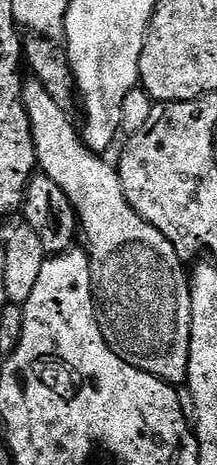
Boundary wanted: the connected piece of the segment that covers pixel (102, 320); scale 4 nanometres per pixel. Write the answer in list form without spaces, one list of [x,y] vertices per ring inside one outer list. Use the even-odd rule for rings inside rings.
[[[29,80],[22,85],[21,95],[23,96],[23,104],[27,112],[27,120],[31,124],[31,136],[35,140],[35,156],[37,157],[37,165],[40,173],[51,176],[51,180],[55,180],[55,184],[59,184],[59,188],[63,188],[63,192],[67,192],[67,196],[71,200],[71,204],[77,209],[77,220],[79,223],[80,233],[83,235],[84,245],[89,251],[89,263],[91,264],[91,284],[93,285],[93,303],[97,309],[97,323],[103,332],[103,340],[111,348],[111,352],[115,352],[115,356],[119,356],[127,364],[131,364],[135,368],[139,368],[143,372],[147,372],[156,378],[162,378],[170,384],[184,383],[189,376],[189,349],[191,348],[191,285],[190,275],[187,273],[186,263],[175,252],[175,248],[171,244],[171,240],[167,240],[167,236],[163,236],[163,232],[159,232],[159,228],[155,228],[151,224],[147,224],[147,220],[143,220],[143,216],[139,216],[139,212],[135,212],[135,208],[131,208],[131,204],[127,204],[127,196],[123,196],[123,184],[121,183],[121,175],[118,167],[113,166],[109,162],[104,162],[102,155],[98,151],[90,150],[85,144],[84,137],[73,127],[70,111],[59,108],[59,104],[55,104],[55,100],[51,100],[51,96],[47,96],[47,88],[43,88],[43,84],[39,84],[35,80]]]

